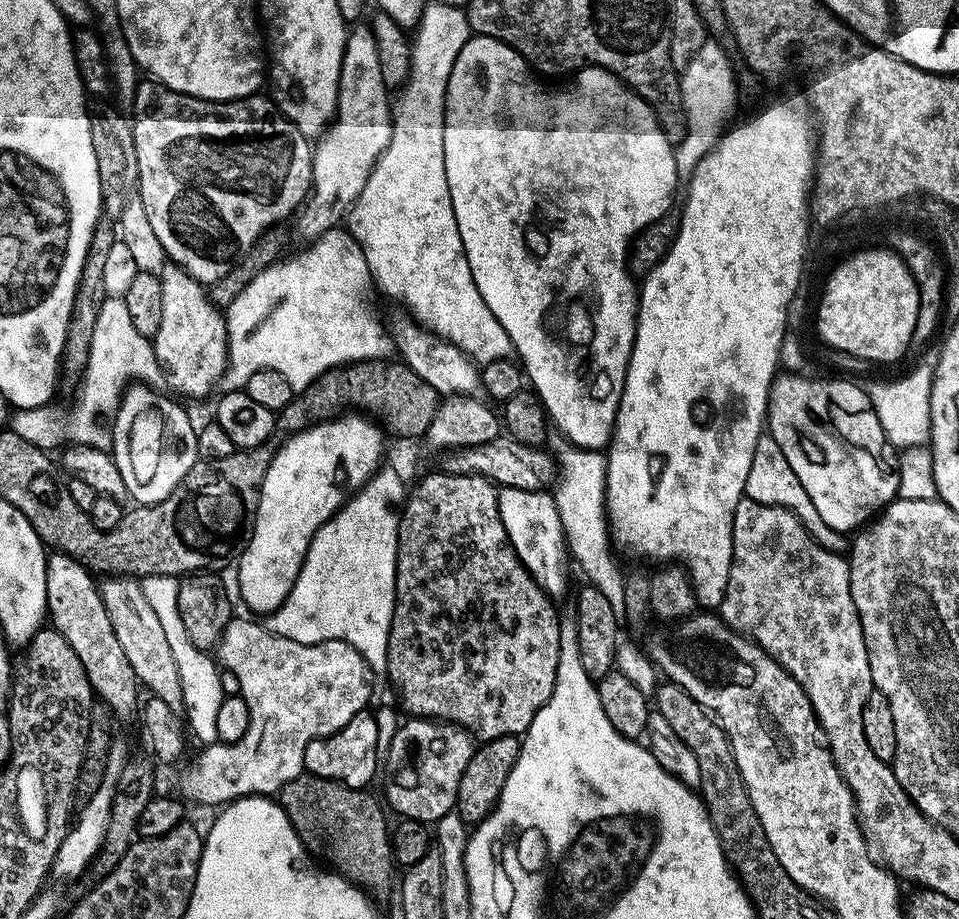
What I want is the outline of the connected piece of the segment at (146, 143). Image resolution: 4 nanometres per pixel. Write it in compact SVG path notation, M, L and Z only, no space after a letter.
M151 78L137 83L136 97L132 100L130 123L133 128L134 147L138 156L138 198L142 206L146 206L146 214L150 218L150 226L154 230L158 242L162 242L165 257L176 264L186 274L190 274L200 284L211 286L220 278L225 278L236 263L241 262L256 239L275 224L287 221L307 201L312 191L312 154L313 145L309 137L302 135L287 118L280 113L276 101L264 94L244 96L240 100L203 100L190 94L182 94L178 90L170 90Z

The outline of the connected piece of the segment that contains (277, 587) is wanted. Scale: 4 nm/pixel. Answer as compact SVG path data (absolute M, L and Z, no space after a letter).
M341 414L291 433L285 439L288 441L277 447L270 470L266 470L266 478L260 487L252 537L234 568L240 596L245 606L252 611L249 613L271 614L278 606L282 606L282 602L286 602L316 531L381 467L384 439L385 433L375 419L364 414Z

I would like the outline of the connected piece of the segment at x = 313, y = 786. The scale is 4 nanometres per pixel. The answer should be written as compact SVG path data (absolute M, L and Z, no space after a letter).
M301 774L280 787L278 802L284 808L286 818L290 818L298 838L313 857L321 861L329 860L324 862L341 876L379 898L386 895L391 888L393 891L394 861L390 820L388 824L384 817L385 805L379 799L376 801L370 793L371 791L346 786L330 778Z

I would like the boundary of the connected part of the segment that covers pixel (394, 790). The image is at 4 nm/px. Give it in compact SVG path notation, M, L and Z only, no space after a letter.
M408 718L405 721L393 734L392 741L386 744L388 761L382 764L383 799L391 811L393 808L397 812L397 817L432 826L456 807L458 782L462 782L462 774L470 763L474 737L465 728L431 718Z

